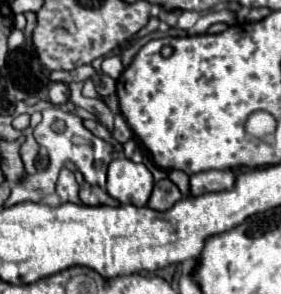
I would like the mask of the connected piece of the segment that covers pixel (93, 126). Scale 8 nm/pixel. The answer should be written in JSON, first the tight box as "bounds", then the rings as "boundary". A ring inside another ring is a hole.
{"bounds":[83,119,122,151],"boundary":[[[86,119],[83,120],[84,126],[89,129],[95,136],[102,138],[103,140],[112,144],[117,151],[122,150],[122,145],[118,143],[110,133],[110,131],[96,120]]]}

